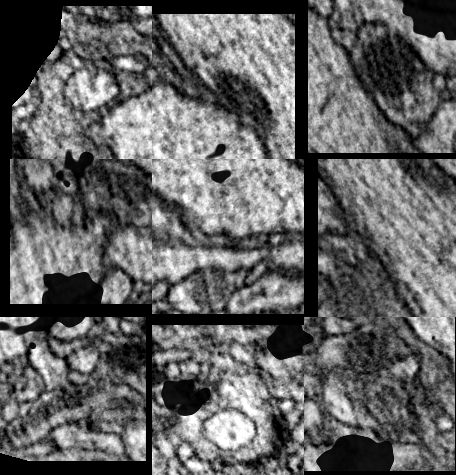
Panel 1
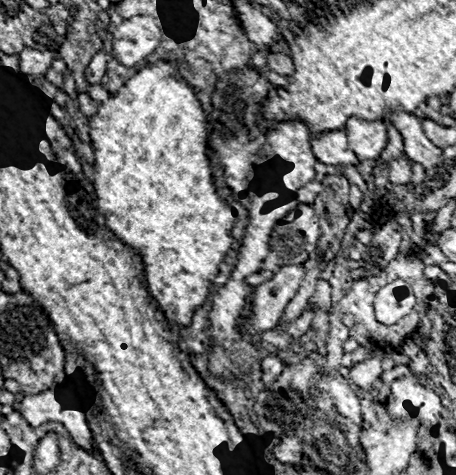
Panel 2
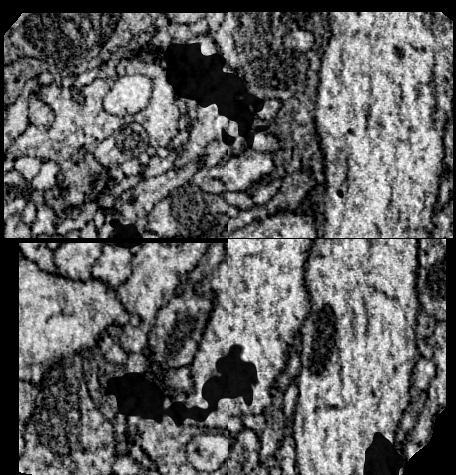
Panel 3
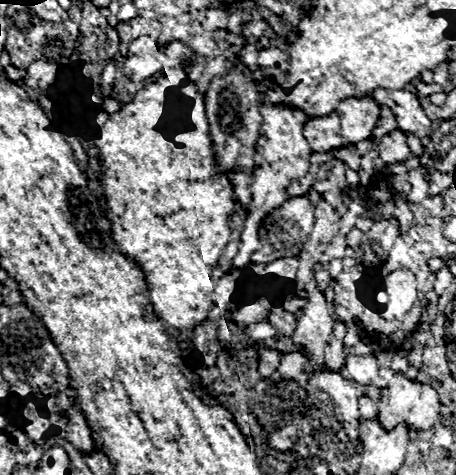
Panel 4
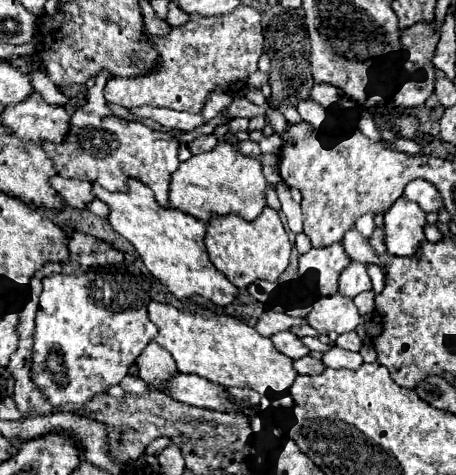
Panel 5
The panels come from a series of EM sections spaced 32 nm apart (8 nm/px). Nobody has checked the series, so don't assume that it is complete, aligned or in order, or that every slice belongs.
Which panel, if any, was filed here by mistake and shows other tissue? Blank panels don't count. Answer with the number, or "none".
5

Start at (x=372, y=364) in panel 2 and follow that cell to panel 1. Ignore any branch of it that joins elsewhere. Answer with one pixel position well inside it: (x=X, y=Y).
(x=307, y=419)

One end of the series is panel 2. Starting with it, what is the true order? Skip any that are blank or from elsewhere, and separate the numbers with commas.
2, 1, 4, 3

